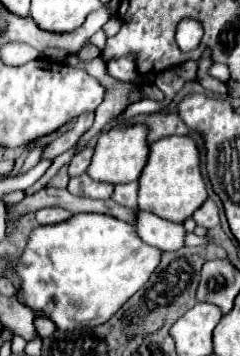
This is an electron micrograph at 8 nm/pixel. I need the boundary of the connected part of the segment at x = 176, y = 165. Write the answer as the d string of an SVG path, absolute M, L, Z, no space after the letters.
M168 136L150 144L146 166L138 178L138 208L170 222L184 222L206 200L206 182L200 174L196 142L188 136Z

